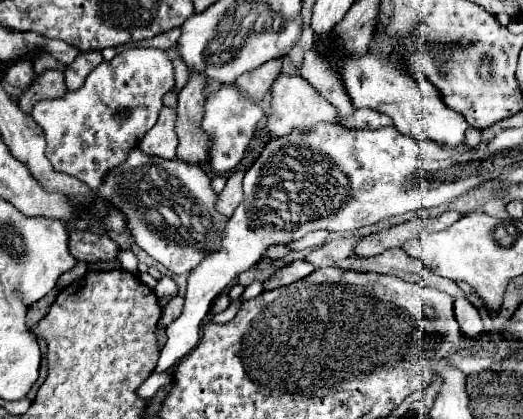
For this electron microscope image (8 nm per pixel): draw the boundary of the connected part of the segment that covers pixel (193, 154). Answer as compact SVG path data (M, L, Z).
M188 69L188 83L178 93L176 105L176 135L178 135L178 159L204 165L206 163L206 135L198 127L202 119L202 99L204 91L200 91L200 79L206 79L200 71Z

